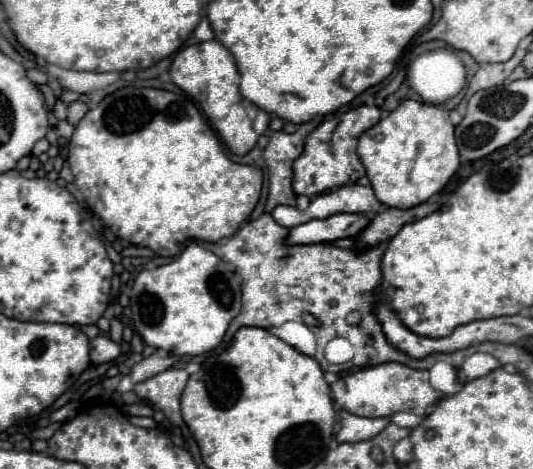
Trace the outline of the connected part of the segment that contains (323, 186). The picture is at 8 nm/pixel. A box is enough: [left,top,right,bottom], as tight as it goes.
[293,106,381,198]

